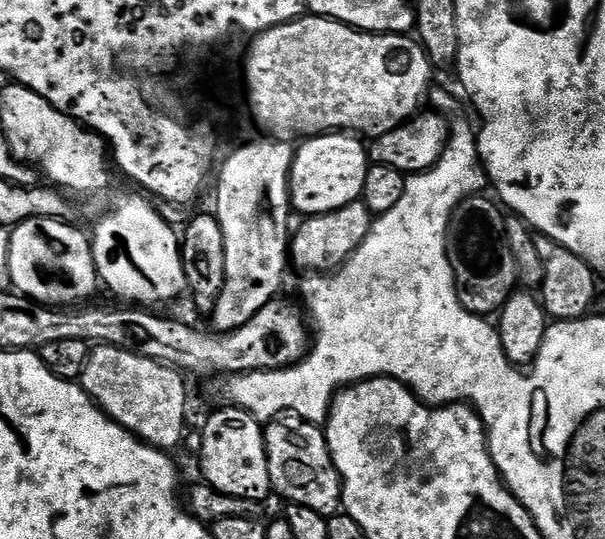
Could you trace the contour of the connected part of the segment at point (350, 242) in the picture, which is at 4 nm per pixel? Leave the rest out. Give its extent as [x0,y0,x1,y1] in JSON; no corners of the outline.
[290,201,374,275]

